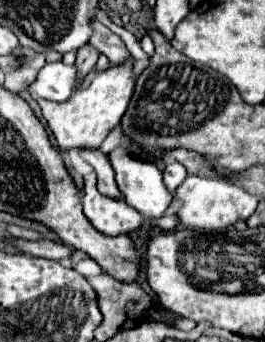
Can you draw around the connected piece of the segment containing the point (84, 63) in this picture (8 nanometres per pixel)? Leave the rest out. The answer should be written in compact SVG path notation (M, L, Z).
M86 44L86 46L82 46L82 48L78 50L74 64L76 64L76 68L80 68L80 82L82 82L84 76L94 68L96 60L98 60L98 50L92 48L90 44Z

